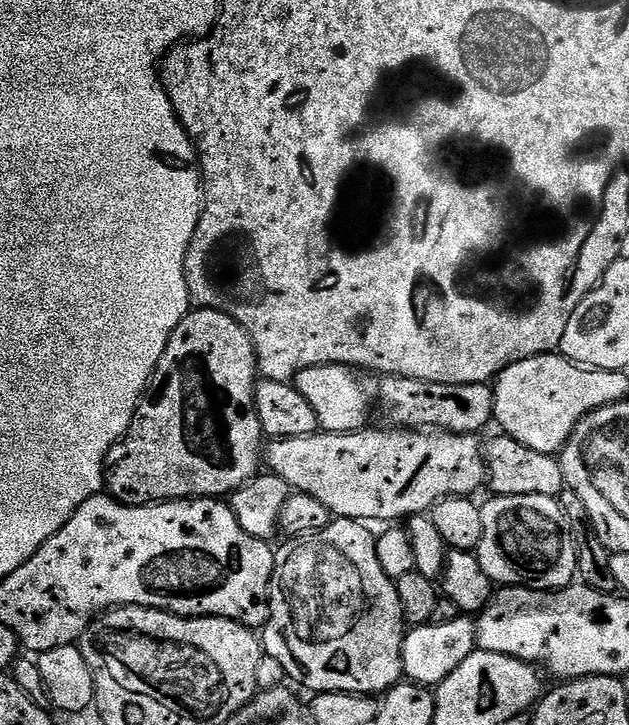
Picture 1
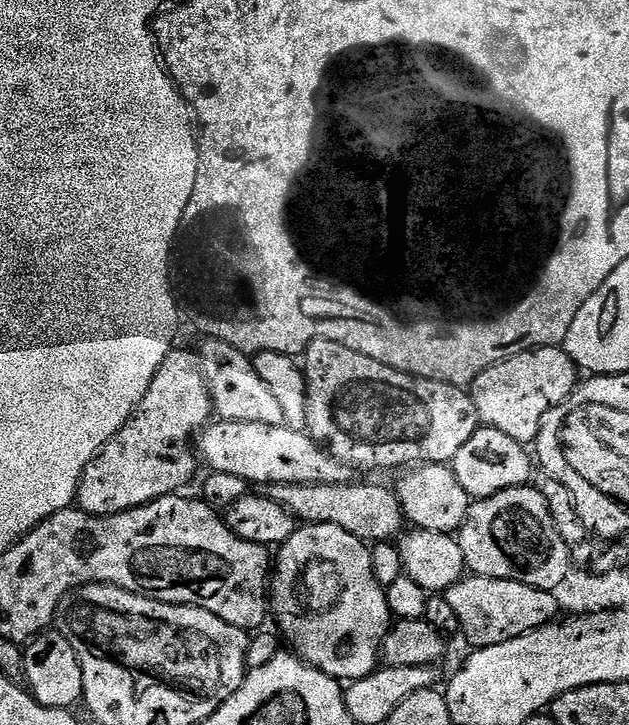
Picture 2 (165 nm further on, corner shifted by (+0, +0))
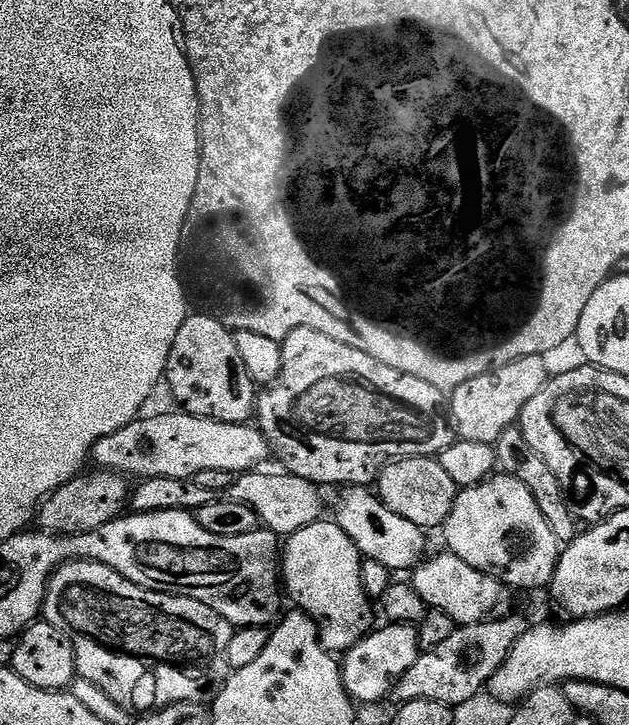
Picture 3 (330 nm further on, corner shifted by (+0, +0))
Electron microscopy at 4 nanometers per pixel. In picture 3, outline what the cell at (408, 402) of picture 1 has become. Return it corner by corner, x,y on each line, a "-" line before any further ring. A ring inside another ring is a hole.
296,328
289,332
280,346
280,375
256,397
255,423
287,471
317,486
372,486
385,464
405,456
435,457
452,445
454,428
448,422
445,393
438,386
430,386
414,374
402,374
402,370
370,358
355,343
335,340
324,331

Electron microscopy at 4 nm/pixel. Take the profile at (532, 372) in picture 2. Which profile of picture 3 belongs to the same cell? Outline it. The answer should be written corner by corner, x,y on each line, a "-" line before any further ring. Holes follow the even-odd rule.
542,356
518,358
514,362
504,364
501,368
493,369
492,376
462,382
458,390
458,396
460,396
459,439
495,445
497,438
519,421
526,402
530,402
530,398
534,398
534,394
538,394
538,390
542,390
542,386
548,383
550,371
548,372
544,363
546,360

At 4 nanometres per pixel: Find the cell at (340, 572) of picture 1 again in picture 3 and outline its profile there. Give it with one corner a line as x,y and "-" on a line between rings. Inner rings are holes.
321,518
315,524
298,530
287,537
282,548
282,584
286,596
293,600
299,611
305,612
316,623
322,646
333,654
343,654
352,648
363,636
373,631
373,601
364,592
362,586
362,557
360,551
350,542
350,538
331,519

